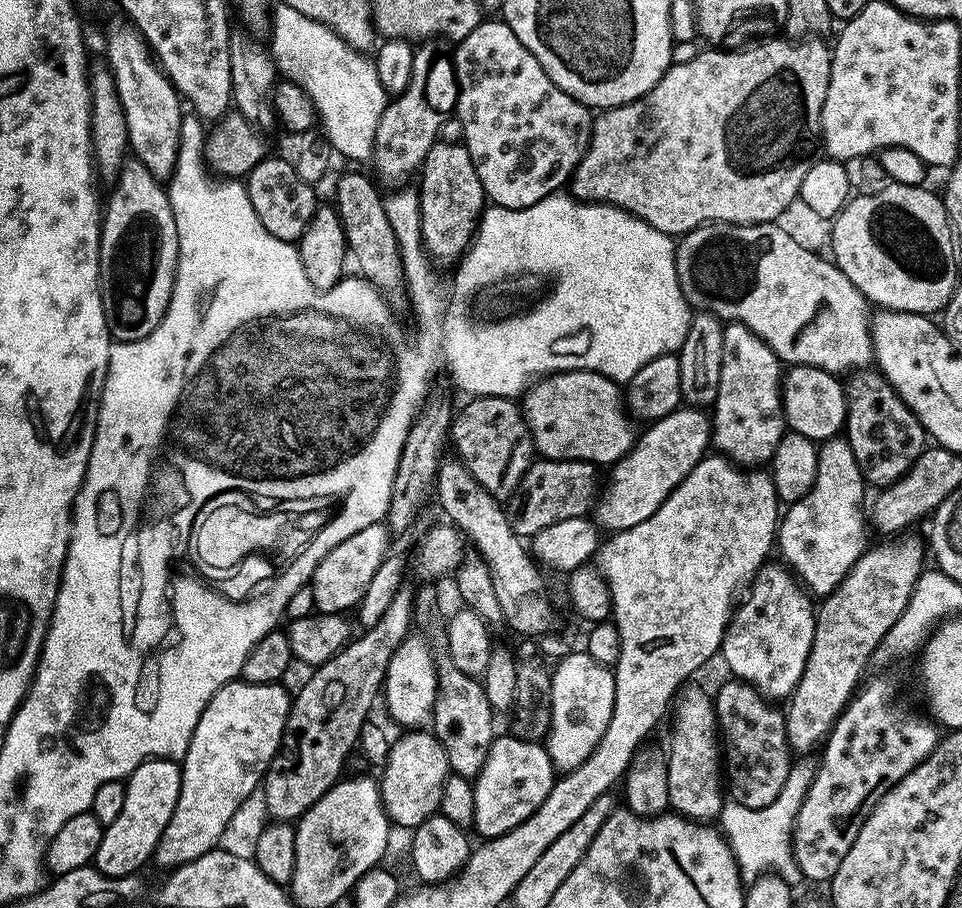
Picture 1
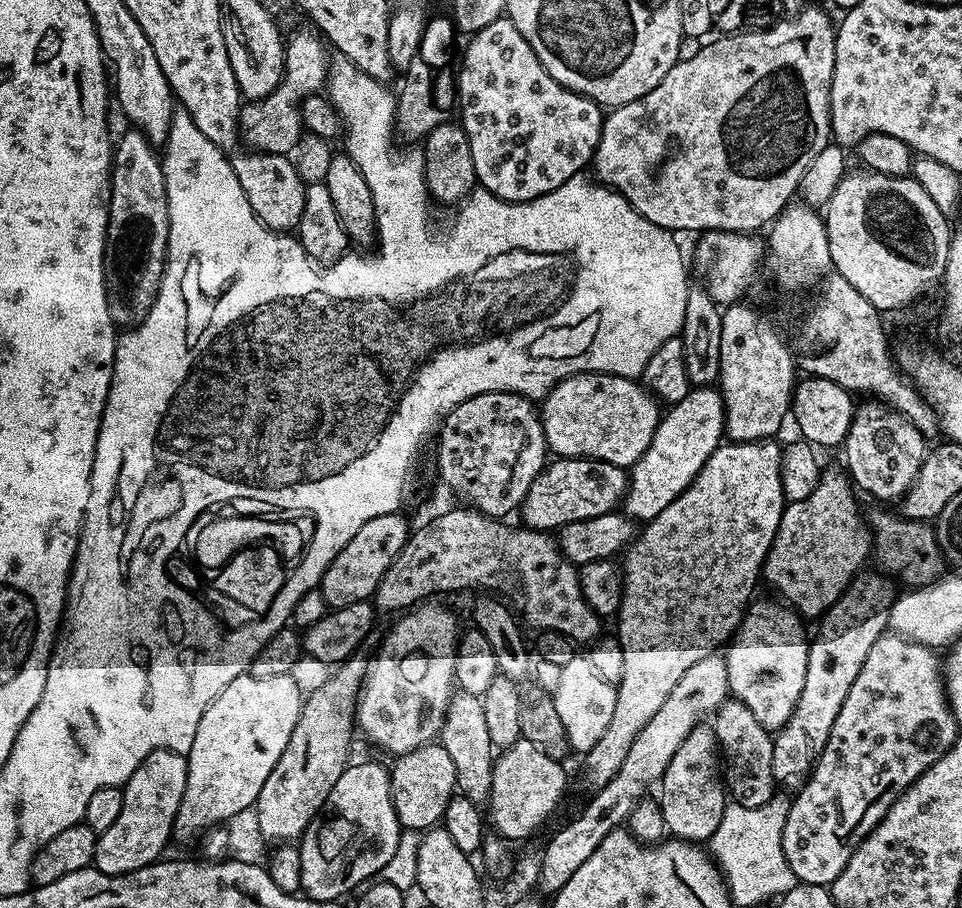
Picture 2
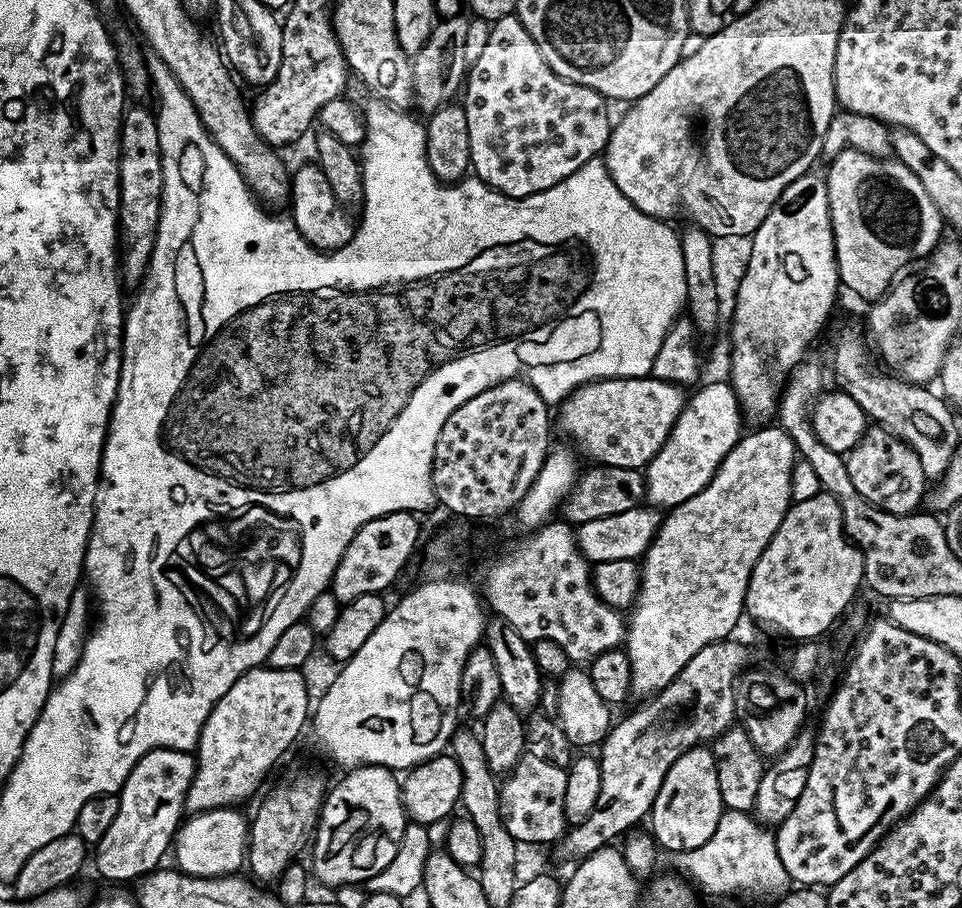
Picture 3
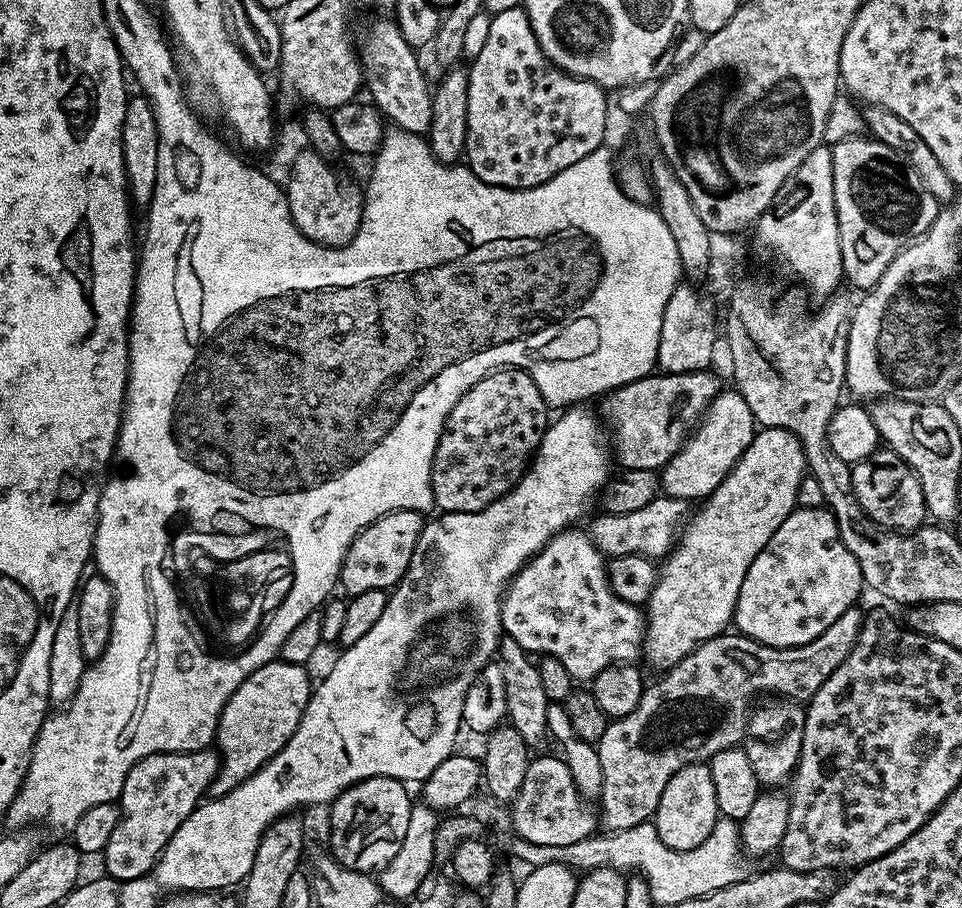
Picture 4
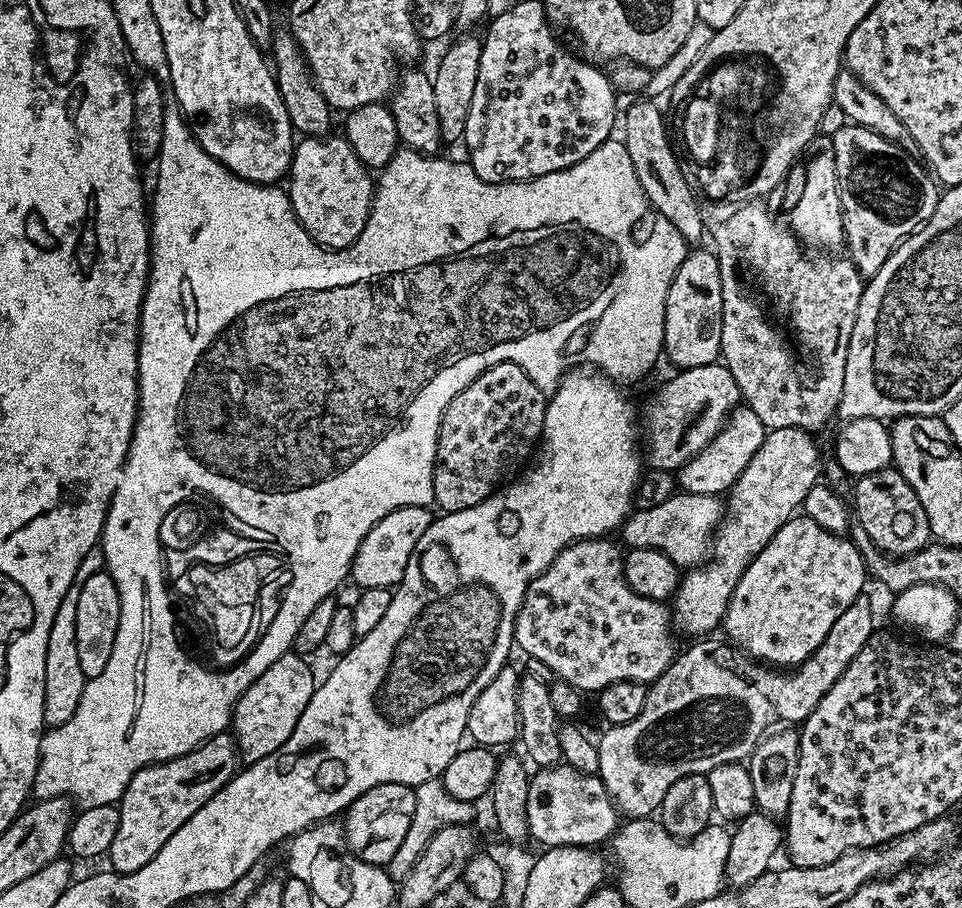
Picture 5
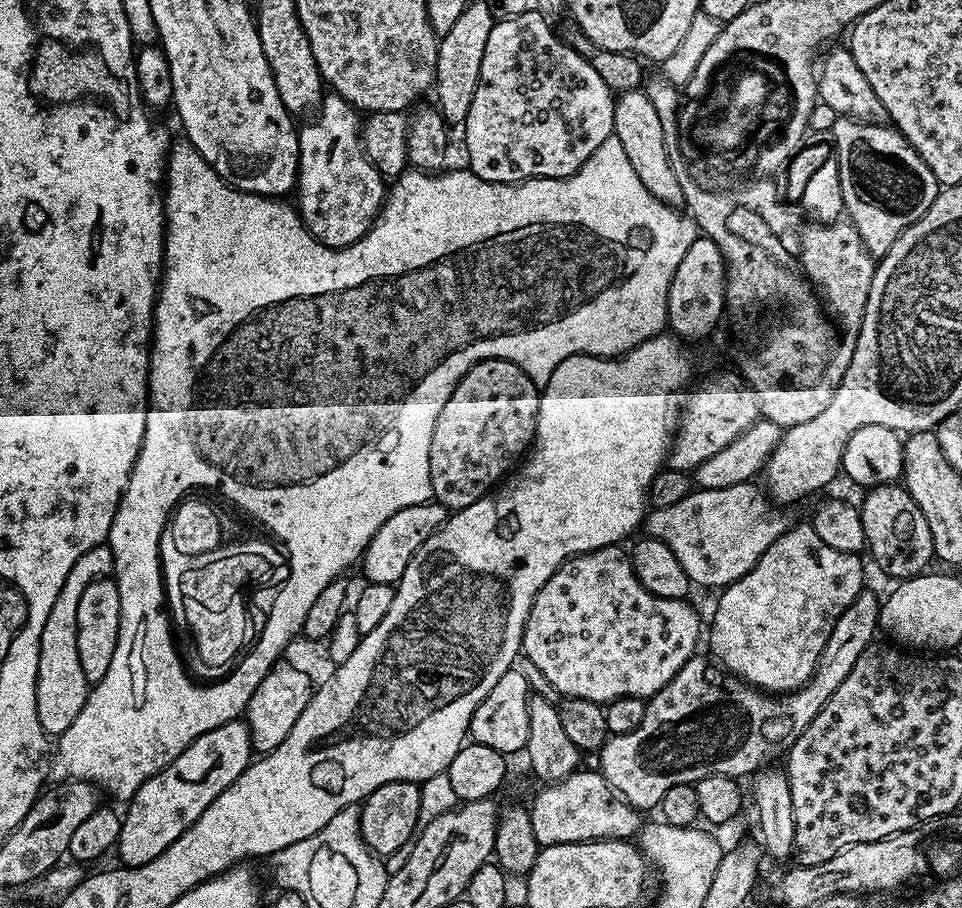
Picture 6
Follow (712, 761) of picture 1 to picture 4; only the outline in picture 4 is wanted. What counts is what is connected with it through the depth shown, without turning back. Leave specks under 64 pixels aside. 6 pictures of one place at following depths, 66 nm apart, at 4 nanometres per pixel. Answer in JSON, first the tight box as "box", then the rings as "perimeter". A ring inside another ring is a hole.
{"box":[654,764,721,850],"perimeter":[[[691,764],[682,766],[670,782],[666,782],[666,790],[662,790],[662,798],[658,798],[658,806],[654,823],[658,838],[670,850],[694,850],[694,846],[702,846],[706,838],[710,838],[710,830],[714,830],[717,820],[721,819],[718,810],[718,798],[714,794],[714,778],[710,778],[708,764]]]}

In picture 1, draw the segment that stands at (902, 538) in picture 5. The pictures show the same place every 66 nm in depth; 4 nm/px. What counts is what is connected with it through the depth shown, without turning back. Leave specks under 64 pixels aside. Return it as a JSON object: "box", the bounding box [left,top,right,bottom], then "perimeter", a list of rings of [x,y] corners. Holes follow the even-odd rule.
{"box":[846,370,926,486],"perimeter":[[[876,370],[853,371],[846,380],[846,399],[846,439],[850,450],[854,450],[854,458],[858,458],[858,466],[865,481],[869,485],[883,486],[902,479],[926,447],[926,433],[916,415],[904,405],[903,400],[896,395],[895,388]]]}

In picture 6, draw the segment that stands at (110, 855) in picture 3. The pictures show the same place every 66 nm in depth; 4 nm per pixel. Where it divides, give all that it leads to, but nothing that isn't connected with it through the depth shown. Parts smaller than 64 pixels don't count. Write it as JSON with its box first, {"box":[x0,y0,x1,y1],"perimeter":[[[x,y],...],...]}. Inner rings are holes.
{"box":[115,719,253,868],"perimeter":[[[243,719],[231,720],[214,730],[206,730],[170,766],[158,774],[146,778],[142,786],[127,801],[128,813],[123,813],[120,821],[120,837],[115,851],[120,852],[121,865],[137,868],[162,854],[188,829],[192,823],[248,769],[253,759],[252,735]]]}

